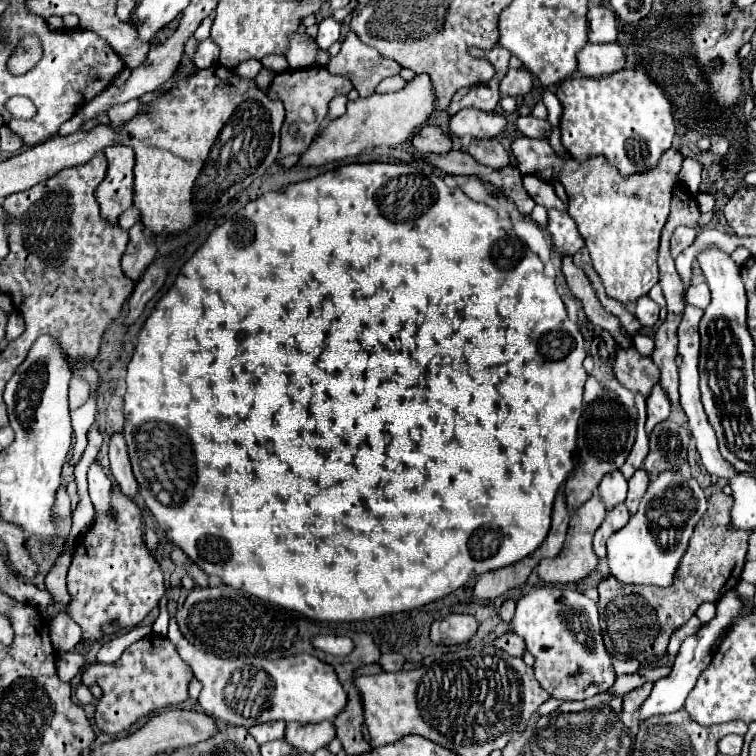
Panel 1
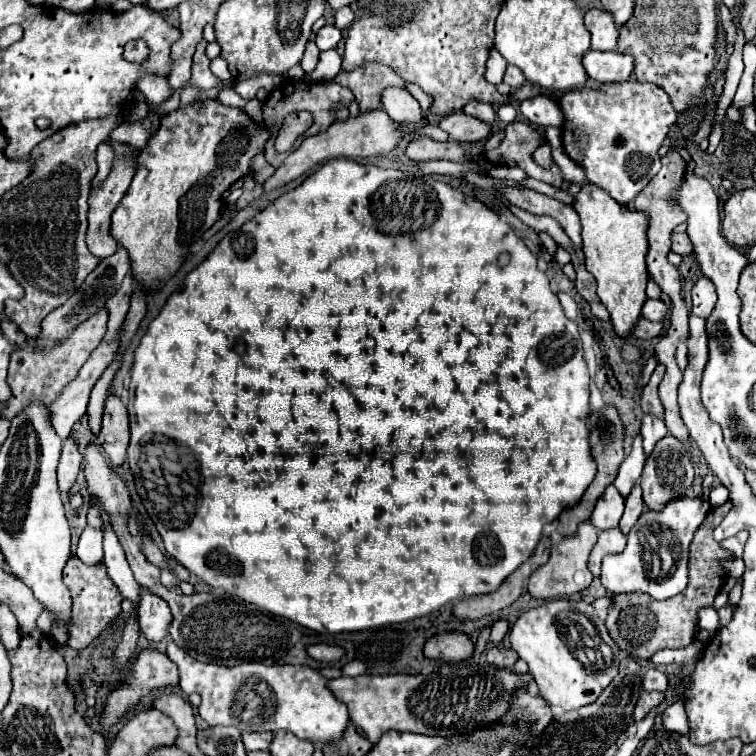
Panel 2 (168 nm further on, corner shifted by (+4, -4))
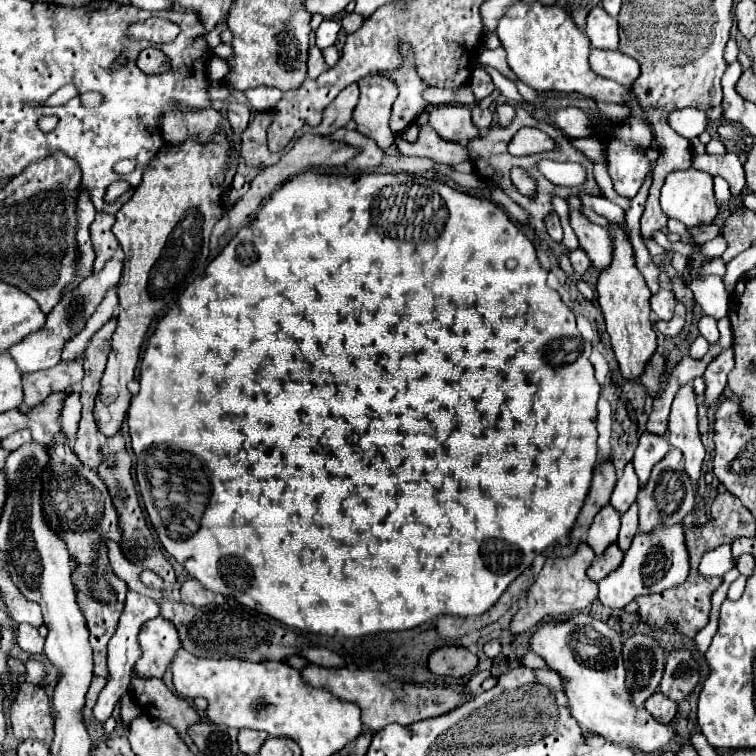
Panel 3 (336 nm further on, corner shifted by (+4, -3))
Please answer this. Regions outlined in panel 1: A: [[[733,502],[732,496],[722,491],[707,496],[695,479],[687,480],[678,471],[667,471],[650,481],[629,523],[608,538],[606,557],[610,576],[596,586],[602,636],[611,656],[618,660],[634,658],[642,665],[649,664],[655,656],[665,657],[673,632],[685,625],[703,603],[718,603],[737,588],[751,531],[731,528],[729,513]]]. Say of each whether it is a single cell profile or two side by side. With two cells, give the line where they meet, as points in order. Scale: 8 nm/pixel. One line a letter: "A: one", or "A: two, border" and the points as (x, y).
A: two, border (708, 496), (706, 509), (693, 528), (670, 586), (623, 583), (610, 576)

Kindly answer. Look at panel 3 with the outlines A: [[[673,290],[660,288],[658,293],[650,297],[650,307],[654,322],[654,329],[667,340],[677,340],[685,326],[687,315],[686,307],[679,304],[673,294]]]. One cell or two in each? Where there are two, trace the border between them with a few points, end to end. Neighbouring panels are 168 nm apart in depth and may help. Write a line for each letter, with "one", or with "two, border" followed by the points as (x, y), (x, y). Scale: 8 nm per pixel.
A: two, border (678, 303), (674, 307), (673, 315), (670, 319), (655, 320)

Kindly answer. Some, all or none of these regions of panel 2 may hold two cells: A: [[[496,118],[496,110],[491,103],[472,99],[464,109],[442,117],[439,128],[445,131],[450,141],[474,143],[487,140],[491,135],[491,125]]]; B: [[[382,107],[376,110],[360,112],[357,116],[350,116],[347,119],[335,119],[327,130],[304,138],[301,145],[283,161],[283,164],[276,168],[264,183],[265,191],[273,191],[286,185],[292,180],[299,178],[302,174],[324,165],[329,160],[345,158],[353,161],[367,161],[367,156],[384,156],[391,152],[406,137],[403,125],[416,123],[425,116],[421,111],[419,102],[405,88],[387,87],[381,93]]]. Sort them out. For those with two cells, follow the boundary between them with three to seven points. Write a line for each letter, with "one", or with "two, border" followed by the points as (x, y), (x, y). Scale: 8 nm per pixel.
A: two, border (462, 110), (464, 113), (474, 115), (491, 124)
B: two, border (382, 107), (393, 119), (402, 125)

